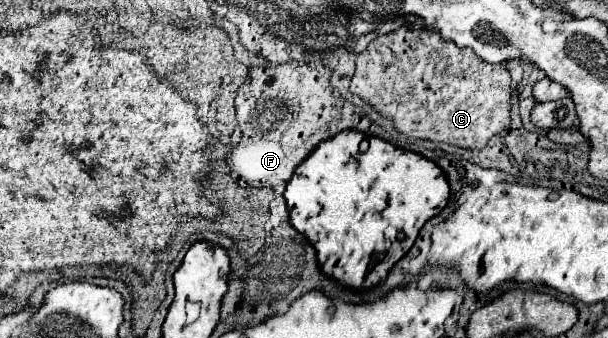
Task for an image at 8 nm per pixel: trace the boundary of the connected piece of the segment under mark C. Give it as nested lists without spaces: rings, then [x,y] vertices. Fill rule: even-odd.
[[[409,25],[375,37],[367,49],[357,55],[357,69],[351,79],[351,93],[369,101],[381,115],[391,117],[403,135],[465,149],[483,149],[493,135],[509,127],[509,87],[511,75],[505,65],[485,63],[471,49],[461,49],[453,41],[445,41],[439,31],[413,29]]]

